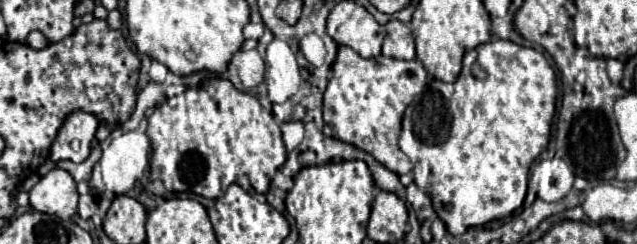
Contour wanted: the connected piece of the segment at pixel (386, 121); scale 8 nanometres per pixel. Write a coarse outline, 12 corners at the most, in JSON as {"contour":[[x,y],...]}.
{"contour":[[339,46],[323,98],[325,134],[395,174],[419,60]]}

